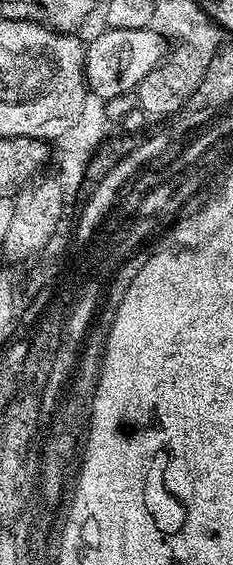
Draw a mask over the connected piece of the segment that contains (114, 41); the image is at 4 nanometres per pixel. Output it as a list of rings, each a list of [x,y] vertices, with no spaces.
[[[150,26],[143,29],[123,30],[104,27],[100,36],[95,36],[85,44],[83,53],[83,74],[92,97],[100,96],[103,102],[125,96],[125,89],[141,83],[145,74],[153,70],[163,59],[159,52],[163,52],[163,44],[159,44],[161,33],[155,33]]]

